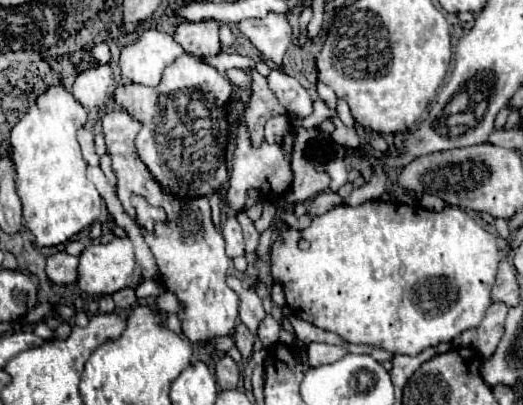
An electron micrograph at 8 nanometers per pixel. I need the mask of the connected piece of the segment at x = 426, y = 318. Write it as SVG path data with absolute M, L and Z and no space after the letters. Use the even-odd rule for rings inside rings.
M368 201L360 207L350 207L350 205L338 205L332 207L330 211L316 215L312 219L312 223L302 229L284 229L280 231L278 239L272 243L272 251L270 251L270 259L272 259L272 277L276 281L282 283L284 295L286 295L286 303L288 307L304 321L324 329L324 331L332 331L338 333L342 339L346 339L348 343L366 343L366 345L378 345L390 353L400 353L400 355L418 355L428 347L436 347L440 343L450 343L454 341L462 331L478 327L480 321L484 319L492 299L490 299L490 291L494 287L494 279L496 279L496 271L498 271L498 263L502 261L502 251L496 245L496 237L492 233L488 233L476 219L472 213L460 209L460 207L450 207L446 205L442 211L428 211L424 207L414 207L414 205L406 205L400 201ZM300 239L308 239L310 241L310 249L300 251L298 249L298 241Z

